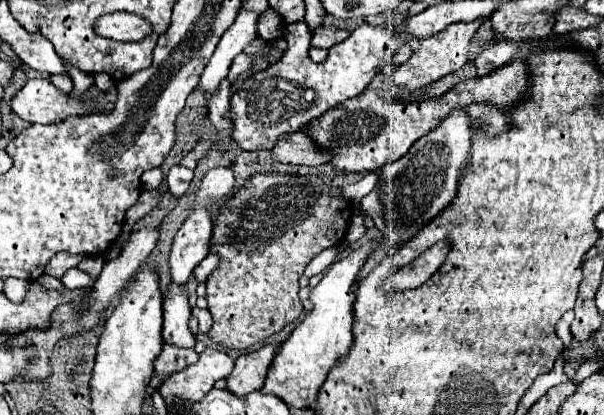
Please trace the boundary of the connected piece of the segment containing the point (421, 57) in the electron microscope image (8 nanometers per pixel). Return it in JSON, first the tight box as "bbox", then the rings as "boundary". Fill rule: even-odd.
{"bbox":[393,19,487,89],"boundary":[[[476,19],[473,23],[453,23],[451,27],[435,33],[435,35],[429,35],[429,37],[423,37],[419,39],[419,51],[415,51],[405,63],[397,65],[395,73],[393,73],[393,81],[401,87],[409,87],[409,89],[415,89],[415,87],[423,87],[423,85],[429,85],[449,73],[455,73],[459,71],[465,63],[467,63],[467,55],[469,55],[469,39],[473,37],[473,33],[479,29],[479,25],[484,23],[487,19]]]}

